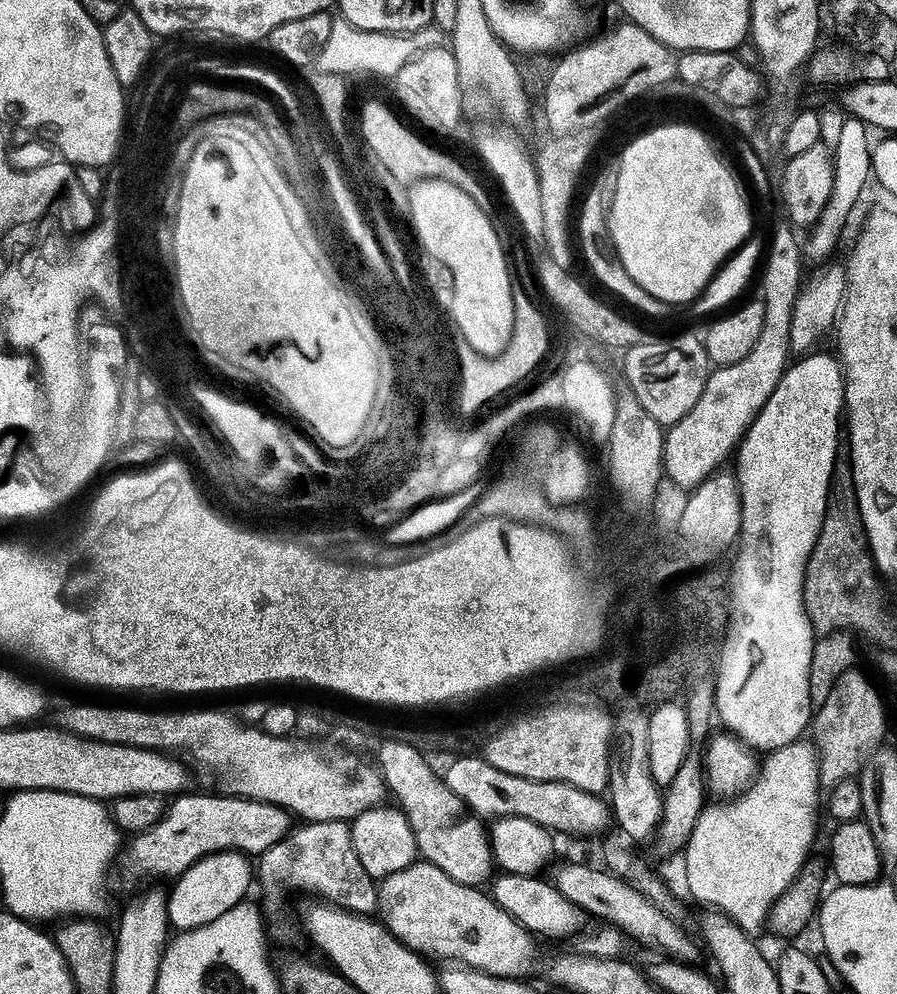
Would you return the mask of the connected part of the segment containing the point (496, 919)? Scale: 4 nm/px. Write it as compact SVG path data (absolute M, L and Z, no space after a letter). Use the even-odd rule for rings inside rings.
M423 858L417 859L415 863L406 866L405 869L398 870L396 873L392 873L384 879L381 879L378 884L378 891L380 894L380 902L378 905L379 919L388 931L394 933L406 947L412 949L414 952L425 954L430 958L433 958L432 956L441 956L442 959L448 960L444 962L459 962L465 968L476 968L479 972L485 972L491 976L506 976L509 978L523 977L523 972L532 964L533 933L527 932L509 912L502 910L502 906L498 906L496 901L492 899L487 891L481 890L479 887L470 884L454 882L454 878L450 878L450 874L438 870L438 866L434 866L429 860Z

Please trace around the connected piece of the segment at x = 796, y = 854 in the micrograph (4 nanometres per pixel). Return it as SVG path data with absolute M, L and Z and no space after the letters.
M801 738L787 744L781 748L771 749L767 753L768 756L763 757L762 763L759 765L758 771L751 784L739 793L735 798L725 799L723 802L709 803L702 811L698 822L694 826L694 830L690 834L688 843L683 849L682 857L684 856L684 880L688 883L688 892L700 904L708 904L709 909L722 912L728 916L733 922L740 927L743 932L749 934L756 934L756 931L765 927L768 912L771 909L772 903L779 898L782 893L791 886L793 880L799 875L802 868L804 868L806 861L809 859L808 847L812 844L812 838L816 834L816 803L821 803L822 787L819 780L818 757L813 745L807 739Z

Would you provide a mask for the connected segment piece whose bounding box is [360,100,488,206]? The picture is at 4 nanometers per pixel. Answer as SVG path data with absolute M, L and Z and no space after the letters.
M372 100L360 112L360 132L364 135L364 140L368 143L371 155L388 168L392 168L391 179L408 180L415 182L418 180L445 180L470 194L474 202L480 205L487 205L488 192L476 181L476 176L464 164L459 164L448 152L443 152L440 148L435 148L432 144L427 144L416 132L411 132L386 105L380 100Z

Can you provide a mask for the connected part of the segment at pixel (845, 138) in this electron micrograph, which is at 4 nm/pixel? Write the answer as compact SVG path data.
M849 115L844 121L842 131L838 137L838 146L830 149L832 153L832 165L834 166L834 186L830 190L830 198L822 210L822 214L816 219L816 223L811 225L807 233L808 241L805 239L802 244L802 252L805 257L816 262L824 262L836 248L836 243L840 240L840 231L844 228L844 223L848 220L848 215L852 212L852 207L860 200L860 191L864 188L864 183L872 176L872 144L868 140L870 128L859 118Z

